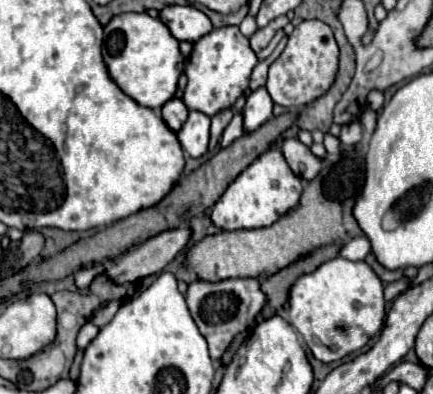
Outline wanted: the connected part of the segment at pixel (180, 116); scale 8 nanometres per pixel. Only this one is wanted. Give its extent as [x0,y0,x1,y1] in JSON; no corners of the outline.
[163,97,189,131]

